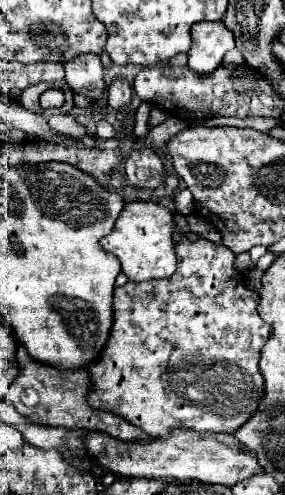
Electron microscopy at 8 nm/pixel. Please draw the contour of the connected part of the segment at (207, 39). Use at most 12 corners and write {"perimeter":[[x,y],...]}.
{"perimeter":[[196,22],[188,66],[216,70],[234,34],[222,22]]}

